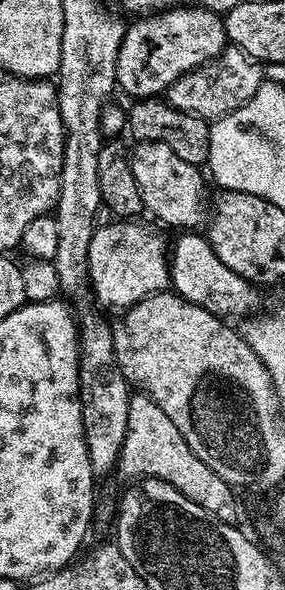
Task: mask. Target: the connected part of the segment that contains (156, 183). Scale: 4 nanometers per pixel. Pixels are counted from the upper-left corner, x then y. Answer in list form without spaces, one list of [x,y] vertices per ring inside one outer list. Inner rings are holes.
[[[140,142],[135,147],[136,149],[131,149],[130,159],[134,170],[134,182],[138,182],[138,190],[142,190],[145,209],[149,213],[152,211],[162,223],[169,224],[172,228],[180,228],[176,230],[199,229],[206,220],[205,173],[195,164],[182,162],[182,158],[178,158],[178,154],[174,154],[174,150],[170,150],[170,146],[162,142]]]

